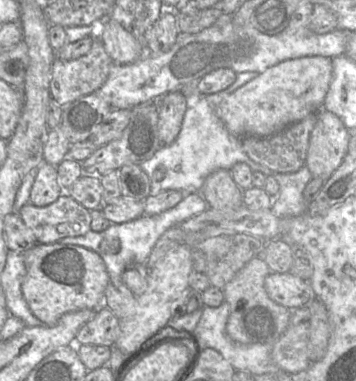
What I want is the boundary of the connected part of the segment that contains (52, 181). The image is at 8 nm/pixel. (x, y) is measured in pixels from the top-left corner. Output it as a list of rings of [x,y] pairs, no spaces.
[[[43,161],[36,169],[34,183],[30,192],[30,203],[46,206],[64,193],[58,181],[57,166]]]

